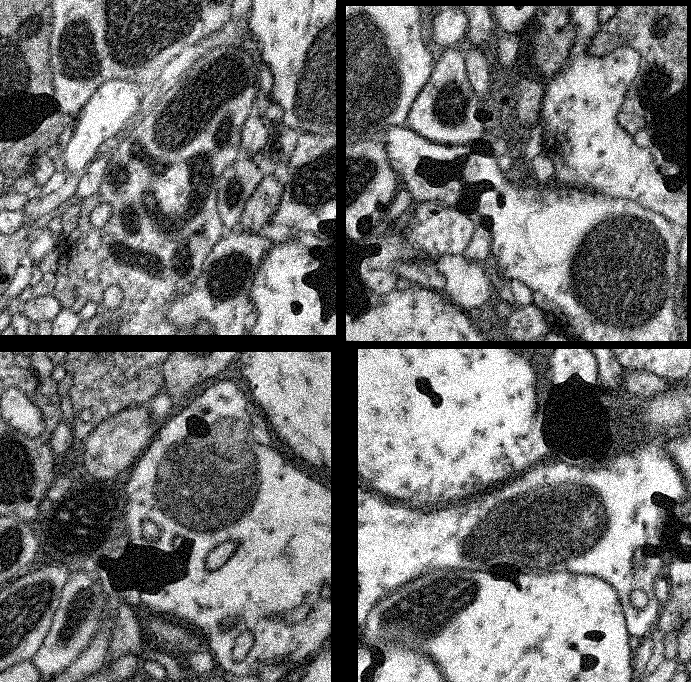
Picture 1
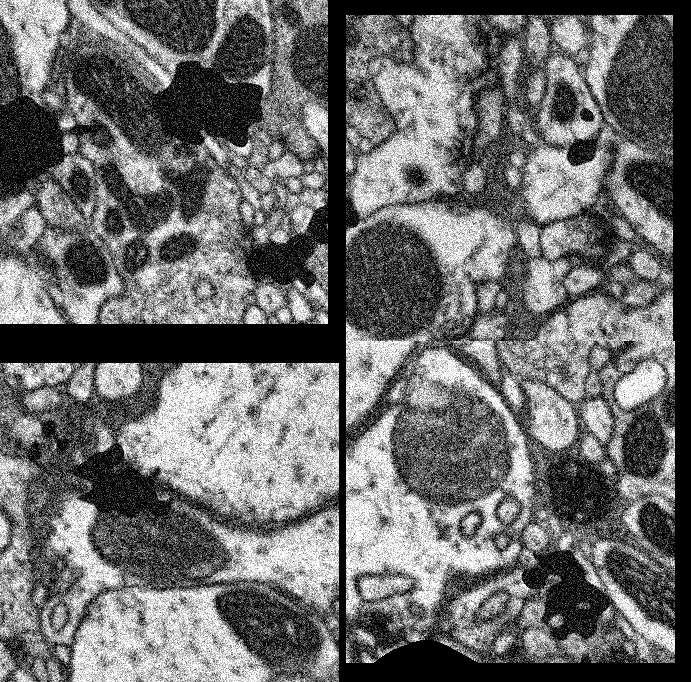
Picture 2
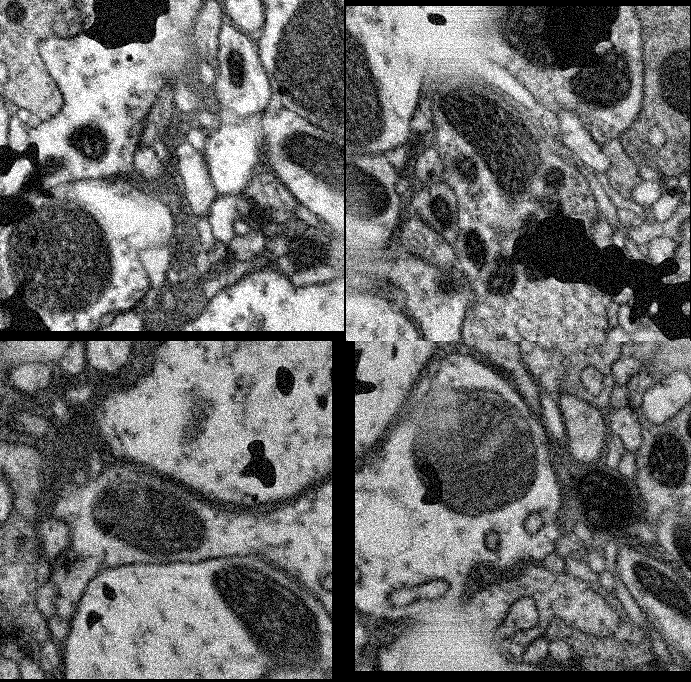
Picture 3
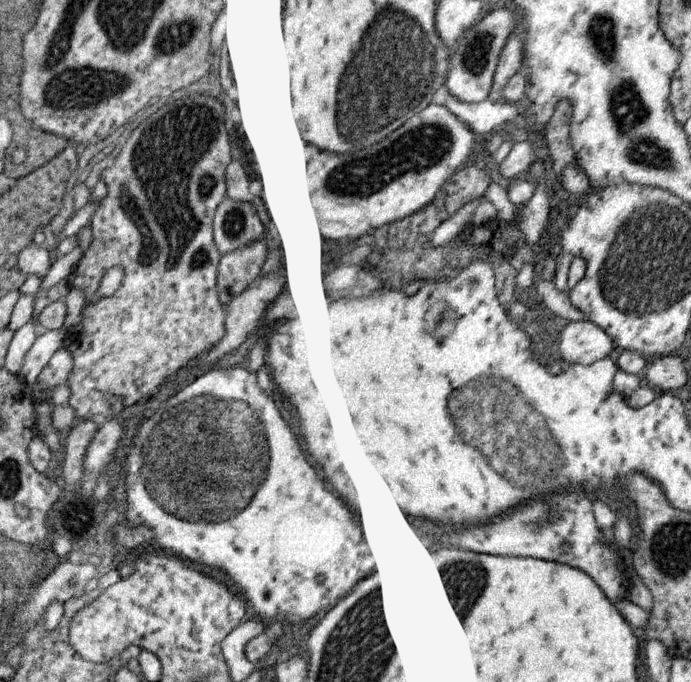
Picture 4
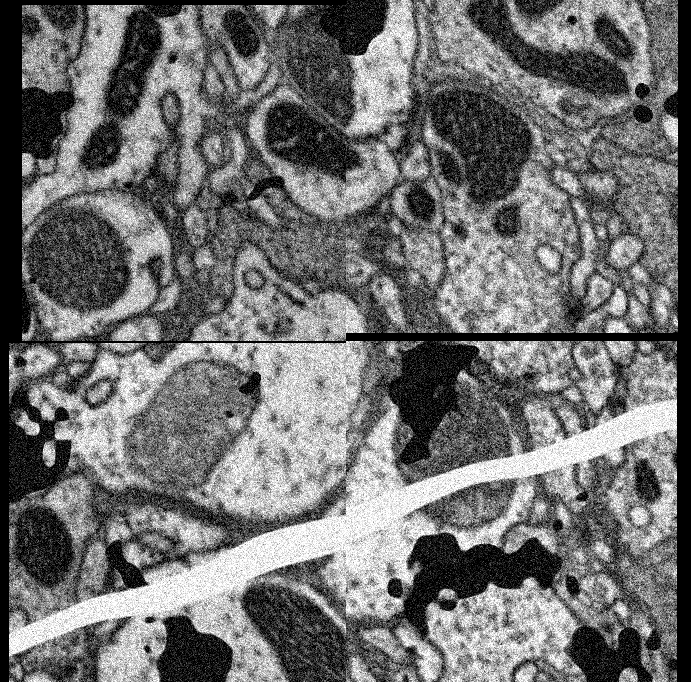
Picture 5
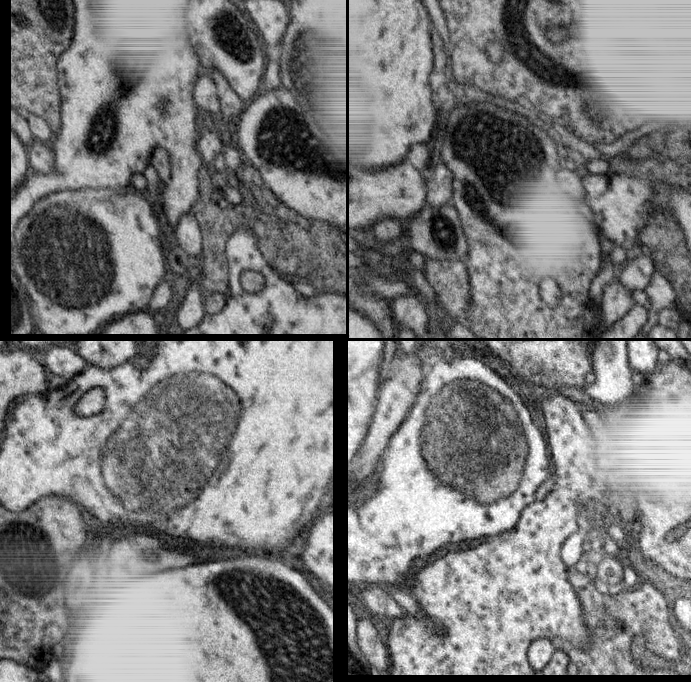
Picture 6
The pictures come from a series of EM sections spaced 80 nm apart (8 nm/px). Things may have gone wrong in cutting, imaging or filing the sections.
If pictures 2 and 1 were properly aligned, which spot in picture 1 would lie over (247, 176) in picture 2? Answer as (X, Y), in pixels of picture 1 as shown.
(70, 186)

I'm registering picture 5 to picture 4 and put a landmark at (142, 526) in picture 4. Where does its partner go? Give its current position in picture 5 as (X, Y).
(521, 533)

